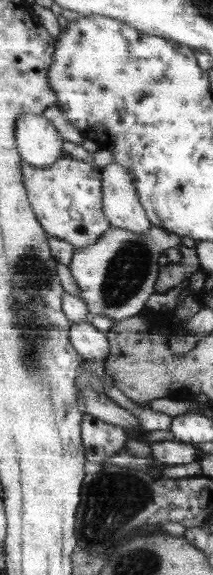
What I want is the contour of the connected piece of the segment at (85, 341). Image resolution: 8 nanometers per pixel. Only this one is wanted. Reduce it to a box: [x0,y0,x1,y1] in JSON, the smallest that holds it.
[70,321,110,361]

